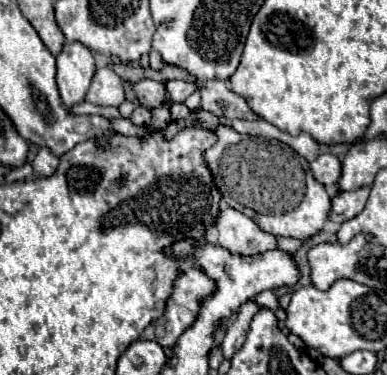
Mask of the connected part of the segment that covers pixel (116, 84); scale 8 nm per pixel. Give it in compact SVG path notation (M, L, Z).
M99 67L93 75L87 101L101 107L119 107L125 101L123 79L111 67Z

